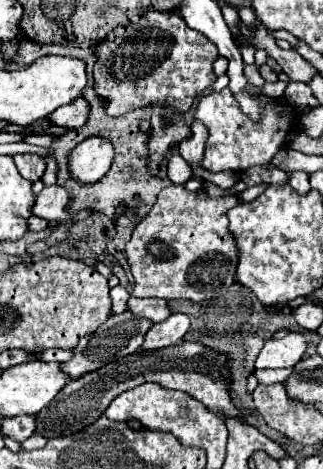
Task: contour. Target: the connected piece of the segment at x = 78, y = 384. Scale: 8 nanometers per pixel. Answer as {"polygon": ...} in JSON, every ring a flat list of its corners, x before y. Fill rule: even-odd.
{"polygon":[[196,340,182,342,182,344,154,350,154,352,140,350,126,358,120,358,118,362,110,362,110,364,102,366,100,370,84,374,82,378,70,380,56,394,54,402,50,402,50,406,46,406,46,410,42,410,36,416,38,434,42,434,46,438,56,438,56,436,66,436,66,434,84,430,86,426,90,426,104,414,106,406,110,406,110,402,118,394,122,394,138,384,144,384,144,382,158,382,160,386,188,392,190,396,204,402,222,422,226,422,226,418,242,418,244,420,242,410,236,408,236,404,232,402,232,398,228,394,230,386,232,386,230,376,232,376,230,374,230,358,226,354,218,352,216,348,204,346]]}

